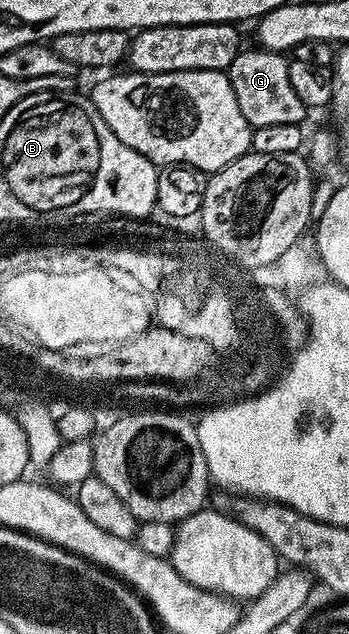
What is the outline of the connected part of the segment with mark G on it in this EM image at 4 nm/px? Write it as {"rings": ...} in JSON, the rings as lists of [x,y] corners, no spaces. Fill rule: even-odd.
{"rings":[[[254,48],[255,50],[240,49],[239,54],[233,60],[233,64],[227,67],[225,76],[231,81],[233,96],[237,96],[237,108],[241,108],[241,116],[245,116],[247,123],[252,128],[265,124],[300,124],[303,117],[309,114],[309,107],[303,103],[301,96],[297,96],[293,84],[289,81],[289,62],[282,53],[274,50]]]}

